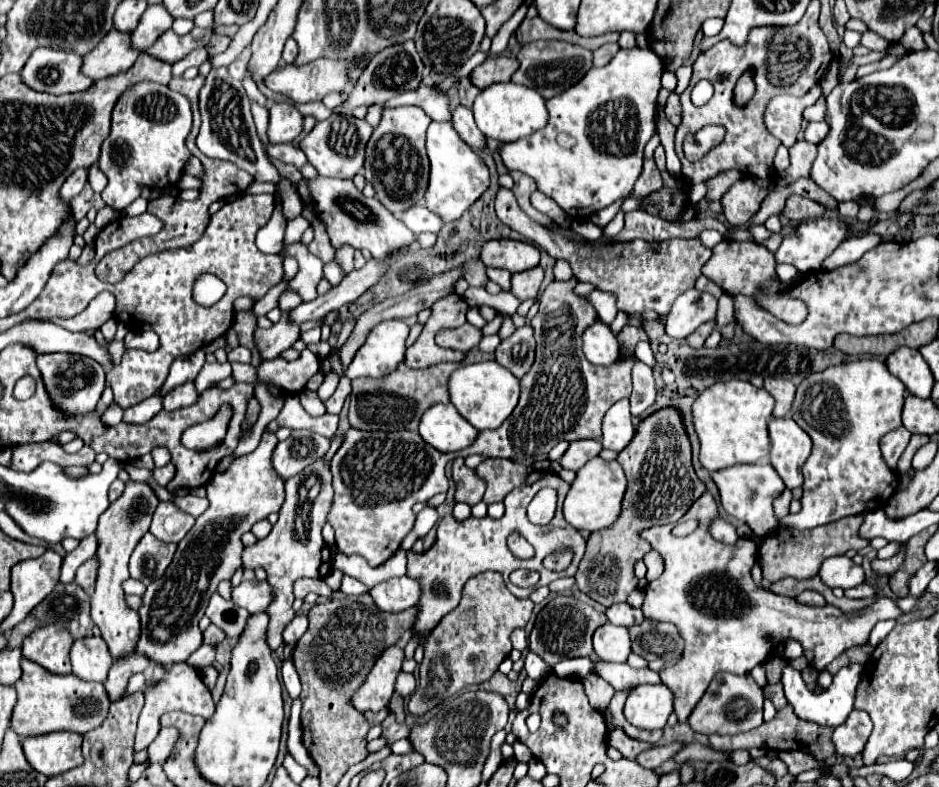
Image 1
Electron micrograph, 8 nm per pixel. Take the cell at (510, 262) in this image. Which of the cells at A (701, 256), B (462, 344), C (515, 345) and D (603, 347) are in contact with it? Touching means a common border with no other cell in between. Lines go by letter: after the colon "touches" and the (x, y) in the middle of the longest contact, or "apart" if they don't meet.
A: touches (533, 243)
B: apart
C: apart
D: apart

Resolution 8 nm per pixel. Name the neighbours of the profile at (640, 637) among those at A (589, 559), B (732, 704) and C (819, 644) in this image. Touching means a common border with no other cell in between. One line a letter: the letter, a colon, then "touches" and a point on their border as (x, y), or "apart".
A: apart
B: apart
C: touches (678, 633)

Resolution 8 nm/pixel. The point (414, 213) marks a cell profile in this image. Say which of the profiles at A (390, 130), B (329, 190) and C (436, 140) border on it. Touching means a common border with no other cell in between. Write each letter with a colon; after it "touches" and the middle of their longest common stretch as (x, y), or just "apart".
A: touches (408, 208)
B: touches (406, 226)
C: touches (433, 211)

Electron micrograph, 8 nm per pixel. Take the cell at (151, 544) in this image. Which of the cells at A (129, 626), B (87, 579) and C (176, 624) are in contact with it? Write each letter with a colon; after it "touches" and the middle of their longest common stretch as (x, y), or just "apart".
A: touches (132, 552)
B: apart
C: touches (166, 568)

